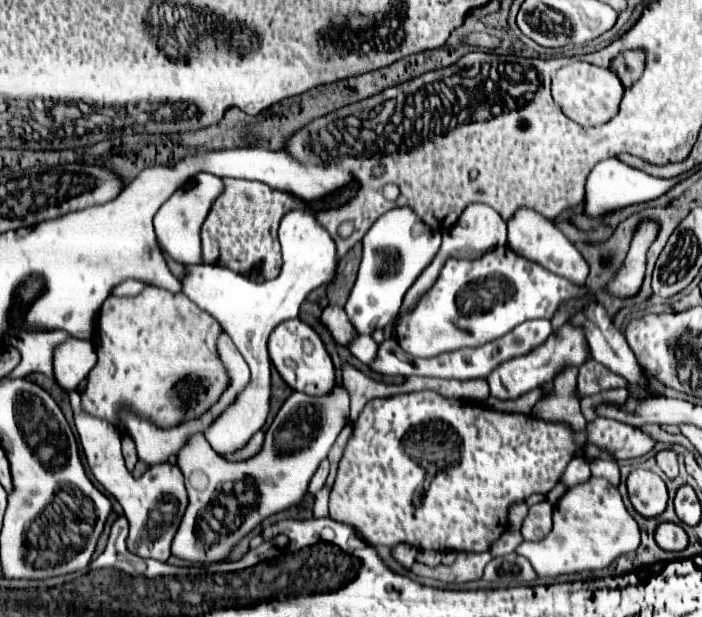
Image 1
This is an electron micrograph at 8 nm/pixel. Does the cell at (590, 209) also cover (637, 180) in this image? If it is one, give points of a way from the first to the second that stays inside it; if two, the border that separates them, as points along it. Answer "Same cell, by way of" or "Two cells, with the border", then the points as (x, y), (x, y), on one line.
Same cell, by way of (612, 185)

